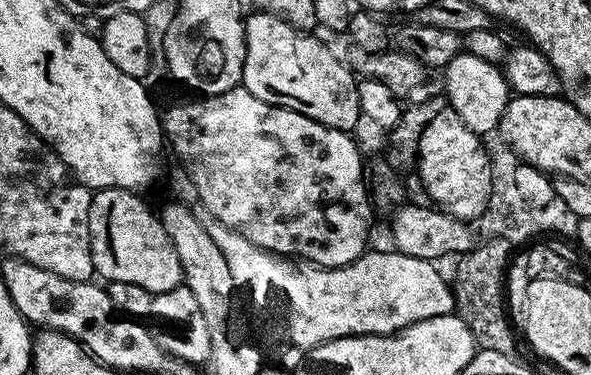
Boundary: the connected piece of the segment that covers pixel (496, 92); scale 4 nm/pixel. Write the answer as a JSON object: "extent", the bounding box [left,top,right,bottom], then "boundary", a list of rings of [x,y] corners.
{"extent":[442,52,513,134],"boundary":[[[461,52],[442,71],[443,86],[450,109],[465,120],[465,124],[474,134],[488,134],[490,130],[499,129],[499,121],[505,112],[507,103],[513,97],[513,91],[507,85],[507,77],[496,63],[481,60],[481,56]]]}

